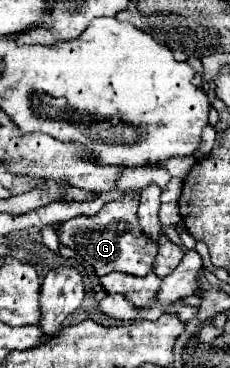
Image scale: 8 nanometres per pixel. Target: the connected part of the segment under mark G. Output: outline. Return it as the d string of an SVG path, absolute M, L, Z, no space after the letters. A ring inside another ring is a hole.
M131 192L125 196L107 202L97 216L87 218L79 216L73 220L65 220L59 224L59 242L71 250L75 250L77 256L81 256L89 266L93 266L95 276L105 276L111 272L125 272L133 276L145 276L149 270L153 270L153 260L157 256L157 242L149 240L139 224L137 224L137 208L139 198L135 198ZM117 226L129 226L129 230L119 232Z

